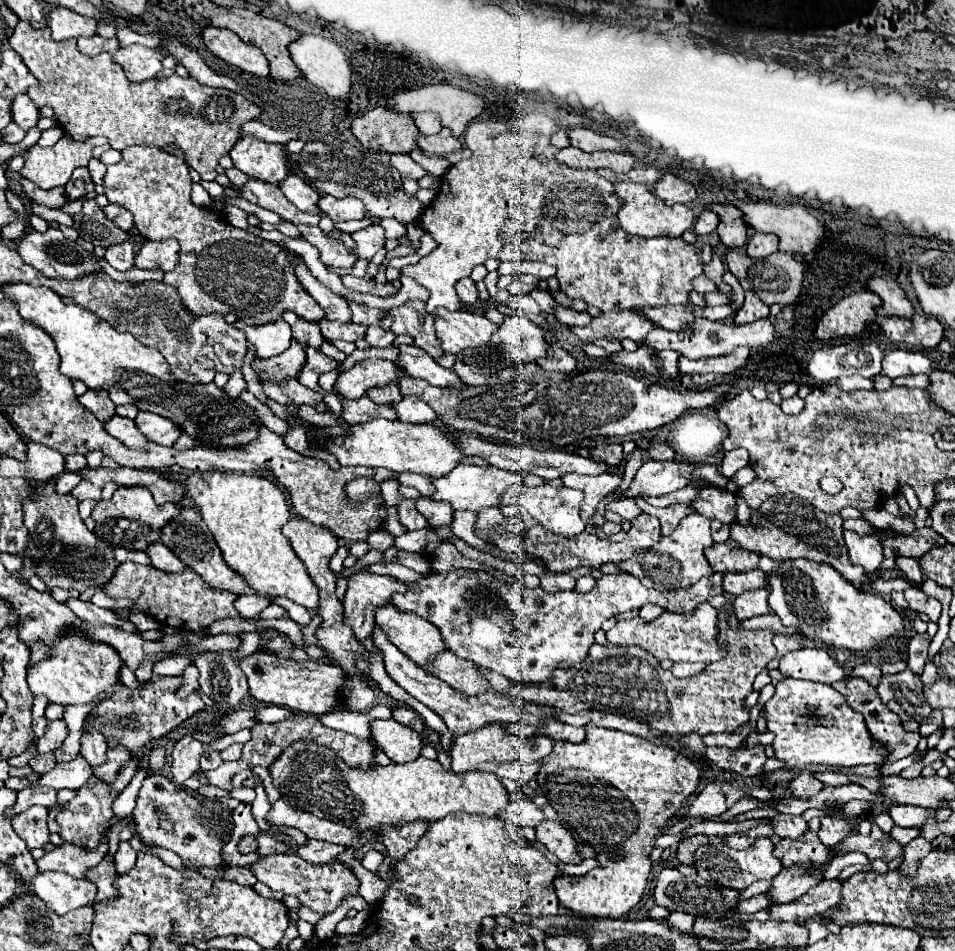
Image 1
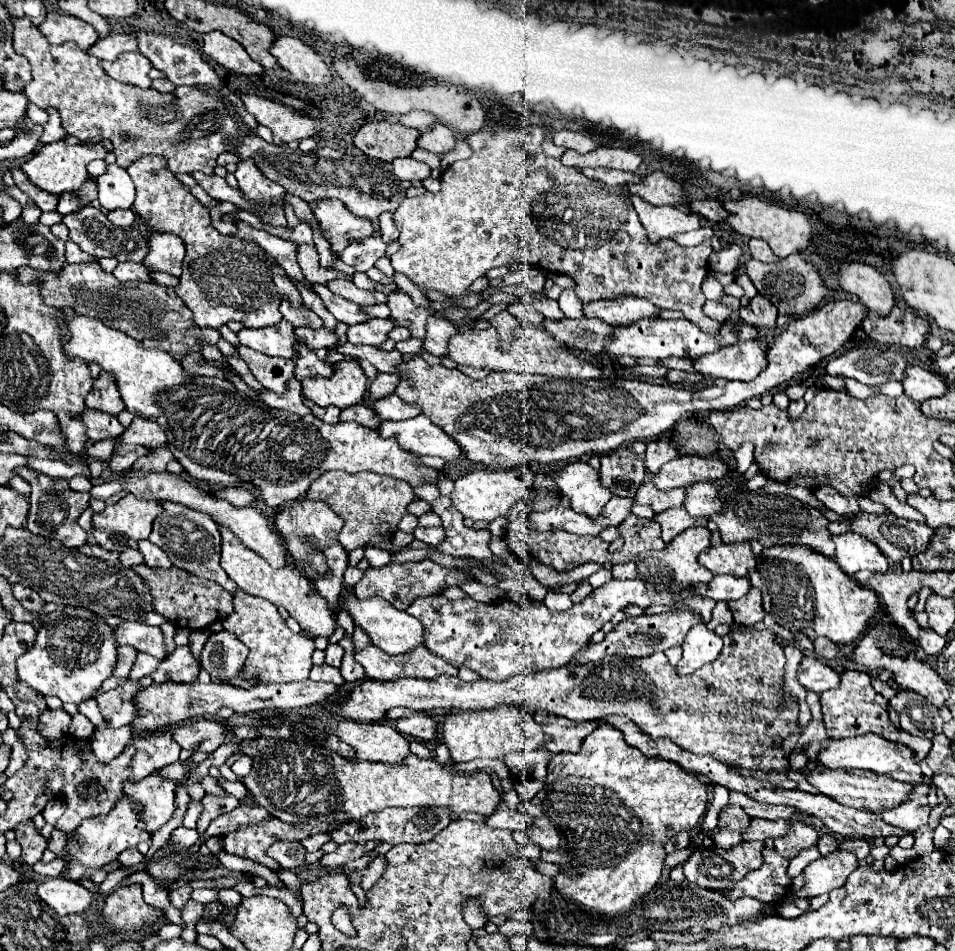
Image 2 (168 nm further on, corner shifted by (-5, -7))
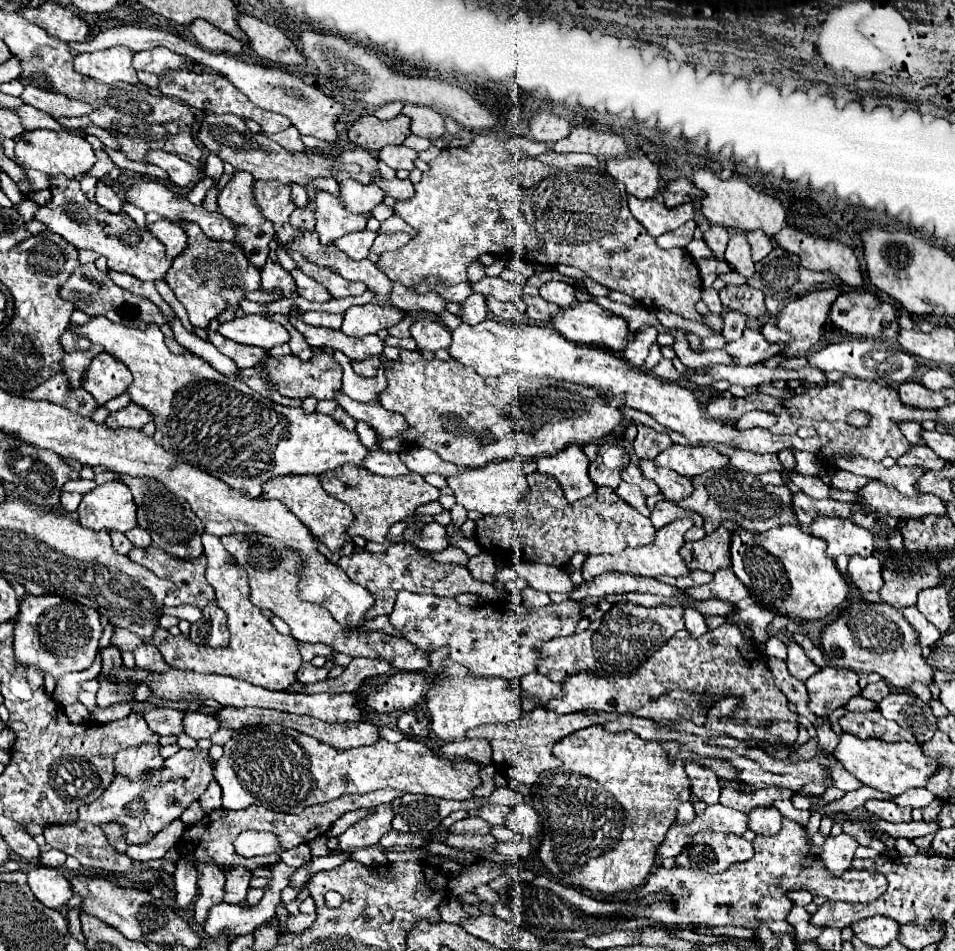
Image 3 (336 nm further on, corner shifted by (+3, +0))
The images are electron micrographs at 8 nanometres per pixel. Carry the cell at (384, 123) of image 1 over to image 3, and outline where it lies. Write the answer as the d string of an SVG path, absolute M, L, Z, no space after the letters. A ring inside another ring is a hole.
M396 115L390 121L382 121L378 117L362 117L358 119L350 131L348 139L368 151L380 151L386 145L400 145L410 135L410 117Z

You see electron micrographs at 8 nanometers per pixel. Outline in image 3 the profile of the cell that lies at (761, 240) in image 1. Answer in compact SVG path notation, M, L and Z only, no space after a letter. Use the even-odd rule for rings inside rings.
M750 231L750 233L746 233L746 237L748 237L748 243L752 247L752 261L764 259L774 249L772 241L762 231Z

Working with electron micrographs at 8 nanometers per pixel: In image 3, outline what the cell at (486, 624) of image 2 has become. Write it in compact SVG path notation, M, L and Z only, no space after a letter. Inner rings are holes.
M400 591L390 615L390 623L400 629L408 641L428 653L448 645L450 659L464 665L478 677L502 677L516 681L536 671L536 647L550 639L574 633L582 609L584 607L578 601L566 601L560 605L550 603L540 609L528 609L524 605L510 603L490 603L470 609L456 603L456 599Z

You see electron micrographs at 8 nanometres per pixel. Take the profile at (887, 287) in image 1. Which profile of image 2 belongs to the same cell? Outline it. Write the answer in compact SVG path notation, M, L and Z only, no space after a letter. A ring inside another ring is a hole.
M858 262L844 264L840 268L840 286L846 292L858 296L858 300L878 316L888 316L896 306L888 280L872 266Z

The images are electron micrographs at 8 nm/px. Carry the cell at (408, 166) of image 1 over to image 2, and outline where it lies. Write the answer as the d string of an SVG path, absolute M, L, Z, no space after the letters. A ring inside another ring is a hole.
M396 158L392 162L394 166L394 174L400 178L400 180L426 180L430 176L430 168L422 162L416 162L414 158Z

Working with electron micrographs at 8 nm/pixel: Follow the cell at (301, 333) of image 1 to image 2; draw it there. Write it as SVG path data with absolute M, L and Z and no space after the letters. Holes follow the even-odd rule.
M284 300L284 304L282 304L280 308L282 308L284 320L292 322L296 328L298 328L298 326L308 326L308 328L312 328L312 330L322 328L322 320L320 320L312 310L308 310L308 308L296 310L296 308L292 308L286 300Z

